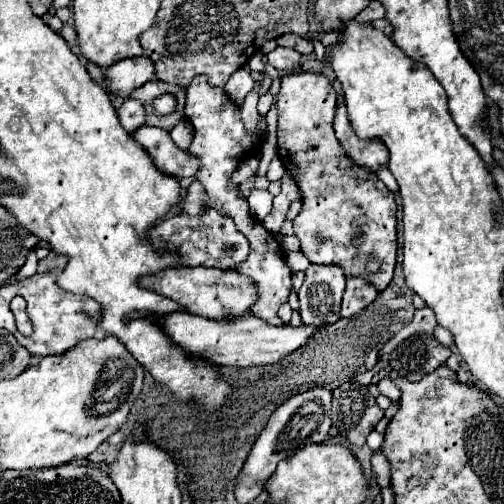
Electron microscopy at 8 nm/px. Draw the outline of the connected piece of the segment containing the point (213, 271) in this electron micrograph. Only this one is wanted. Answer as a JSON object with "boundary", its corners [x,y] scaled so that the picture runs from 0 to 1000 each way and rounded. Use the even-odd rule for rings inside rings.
{"boundary":[[[327,532],[323,540],[312,540],[304,548],[276,552],[280,571],[304,575],[327,591],[347,595],[367,619],[407,627],[419,635],[454,635],[482,623],[494,623],[494,607],[510,595],[510,571],[490,548],[478,548],[466,536],[435,536],[435,532]]]}

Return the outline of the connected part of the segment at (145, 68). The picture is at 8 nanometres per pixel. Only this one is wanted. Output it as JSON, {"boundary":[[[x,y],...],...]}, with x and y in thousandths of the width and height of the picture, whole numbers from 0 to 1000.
{"boundary":[[[276,111],[276,115],[248,115],[228,123],[224,131],[216,131],[204,143],[204,163],[208,163],[208,179],[252,194],[268,175],[276,175],[280,167],[296,163],[304,151],[304,127],[296,127],[292,111]]]}

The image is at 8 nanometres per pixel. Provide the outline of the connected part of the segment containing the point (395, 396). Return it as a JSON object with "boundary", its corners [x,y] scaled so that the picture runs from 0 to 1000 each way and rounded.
{"boundary":[[[760,750],[760,754],[748,762],[748,770],[752,770],[752,778],[756,778],[760,786],[776,790],[780,798],[788,798],[788,794],[792,794],[792,786],[796,786],[792,770],[780,762],[780,754],[776,754],[776,750]]]}

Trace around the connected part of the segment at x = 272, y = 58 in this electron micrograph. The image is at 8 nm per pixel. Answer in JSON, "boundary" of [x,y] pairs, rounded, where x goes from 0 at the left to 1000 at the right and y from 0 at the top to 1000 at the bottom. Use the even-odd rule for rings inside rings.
{"boundary":[[[550,91],[542,103],[530,107],[530,115],[534,115],[534,127],[538,127],[542,135],[550,135],[558,147],[573,147],[573,143],[581,143],[581,135],[593,127],[597,107],[585,103],[585,99],[577,99],[577,95],[558,95],[558,91]]]}

